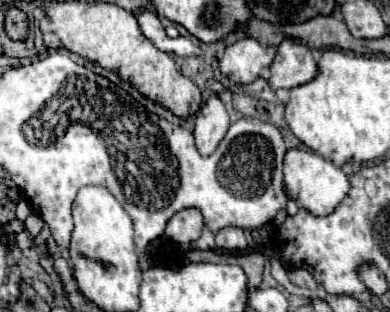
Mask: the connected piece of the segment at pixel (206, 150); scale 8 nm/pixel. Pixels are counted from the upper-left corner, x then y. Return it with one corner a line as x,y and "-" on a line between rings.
209,97
195,119
195,145
201,155
211,155
229,129
229,113
219,97

